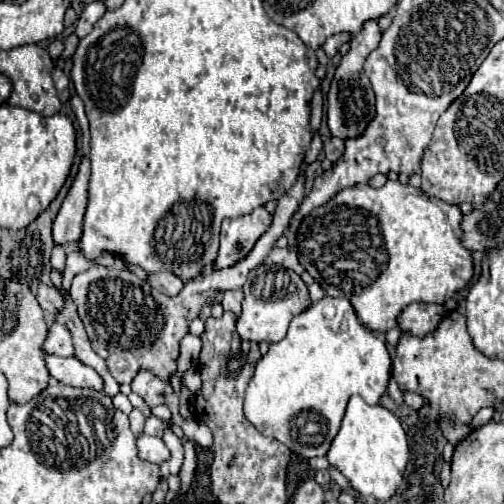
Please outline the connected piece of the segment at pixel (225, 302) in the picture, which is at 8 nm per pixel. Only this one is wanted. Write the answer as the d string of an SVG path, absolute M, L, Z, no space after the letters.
M226 290L224 294L222 294L222 306L224 306L224 310L230 310L230 312L234 312L236 316L240 314L240 302L242 302L242 290Z

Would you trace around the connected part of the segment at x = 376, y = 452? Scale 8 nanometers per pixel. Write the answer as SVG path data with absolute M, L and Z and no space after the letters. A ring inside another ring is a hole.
M352 396L340 426L326 454L330 466L340 470L362 496L388 500L402 484L404 468L408 464L408 440L400 420L380 404L366 404L360 396Z

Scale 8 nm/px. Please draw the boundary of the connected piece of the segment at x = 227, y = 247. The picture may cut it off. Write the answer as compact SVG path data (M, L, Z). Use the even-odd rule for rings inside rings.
M258 206L246 216L224 220L220 230L220 248L218 258L214 260L214 270L222 270L226 266L234 266L250 254L254 242L270 228L270 214L264 206Z

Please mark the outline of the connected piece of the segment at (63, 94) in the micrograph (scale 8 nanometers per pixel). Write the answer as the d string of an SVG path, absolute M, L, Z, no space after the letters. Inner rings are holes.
M54 68L52 78L54 78L54 84L56 84L56 90L58 90L60 100L62 100L62 102L68 102L68 100L70 100L70 92L68 92L68 88L70 88L70 80L68 80L68 76L66 76L62 70Z

